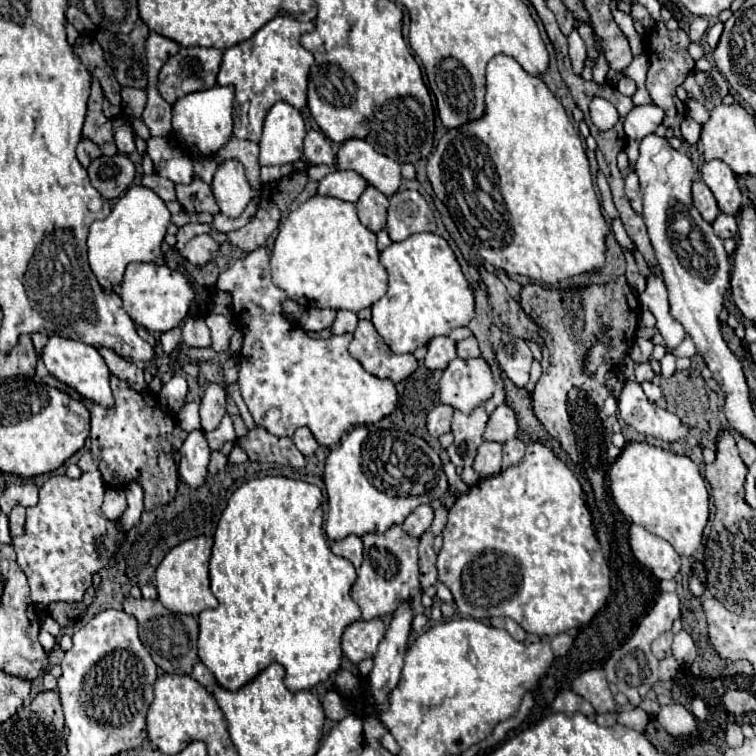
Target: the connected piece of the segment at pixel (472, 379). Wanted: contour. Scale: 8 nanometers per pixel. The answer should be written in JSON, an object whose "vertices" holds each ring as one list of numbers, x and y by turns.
{"vertices":[[455,358,445,368,439,382,439,398,461,412,471,412,491,398,495,390,493,374,483,358]]}

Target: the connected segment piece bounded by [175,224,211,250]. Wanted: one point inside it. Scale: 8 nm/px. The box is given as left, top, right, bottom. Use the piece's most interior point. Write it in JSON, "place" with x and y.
{"place":[189,231]}

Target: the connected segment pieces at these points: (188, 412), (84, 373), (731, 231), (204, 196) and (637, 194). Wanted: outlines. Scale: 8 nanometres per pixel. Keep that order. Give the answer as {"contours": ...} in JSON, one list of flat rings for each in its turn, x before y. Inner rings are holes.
{"contours":[[[187,402,187,404,181,408,181,412,179,412,177,420,179,420,179,426,181,426,181,430,185,430,185,432,191,432,191,430,197,430,197,428,201,428,199,404,197,404,197,402]],[[51,336,41,352,41,360,55,378,59,378,67,386,75,388,81,396,85,396,97,404,103,404,107,408,113,404,113,396,111,396,111,388,109,388,109,368,95,346,89,346,89,344,83,344,83,342,65,338,65,336]],[[719,214,717,220,713,222,713,228,715,228,715,234,719,238,735,238,739,228,737,228,737,218,733,216,727,216,727,214]],[[193,178,191,184,177,184,175,186,177,192,177,200,181,202,181,206,187,212,211,212,211,214,219,214,219,206,211,194,209,184,205,184,199,178]],[[631,172,627,176,627,180,625,180,625,194,627,194,631,206,637,212,641,212,641,188,639,188,639,180,637,180,637,174,635,172]]]}

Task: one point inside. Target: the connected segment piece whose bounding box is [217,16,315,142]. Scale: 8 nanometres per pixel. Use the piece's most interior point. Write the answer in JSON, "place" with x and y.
{"place":[271,66]}

